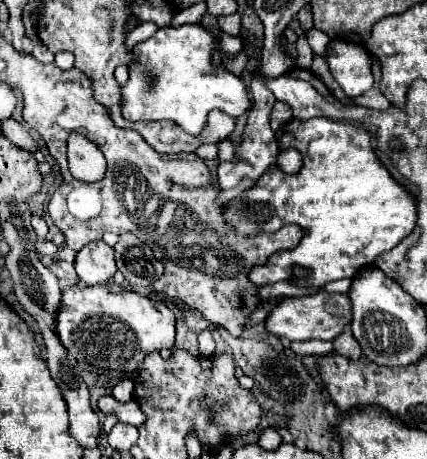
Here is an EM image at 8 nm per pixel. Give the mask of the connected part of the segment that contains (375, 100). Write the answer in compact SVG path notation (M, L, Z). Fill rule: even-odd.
M371 55L371 64L373 76L375 77L375 85L367 93L351 99L351 102L354 105L365 106L371 109L387 110L390 108L391 103L381 93L381 66L379 65L379 60L374 55Z

